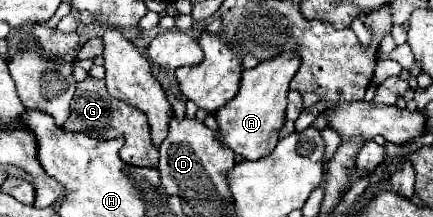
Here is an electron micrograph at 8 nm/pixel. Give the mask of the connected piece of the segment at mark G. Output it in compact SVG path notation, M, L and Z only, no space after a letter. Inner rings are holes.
M86 76L86 80L76 82L76 94L72 98L72 114L64 124L64 130L68 132L88 132L96 134L96 138L110 140L110 138L124 138L124 148L122 148L122 160L132 166L150 166L158 168L158 150L152 146L150 140L150 126L146 116L128 106L122 100L116 100L108 96L106 86L102 80L96 80L92 76Z

